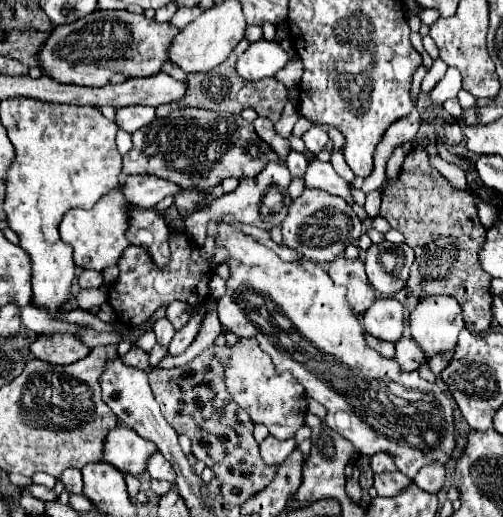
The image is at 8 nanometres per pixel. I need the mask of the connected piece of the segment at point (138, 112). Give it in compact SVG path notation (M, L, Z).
M122 107L116 109L116 125L128 133L138 131L142 125L150 125L154 121L156 109L154 107Z

